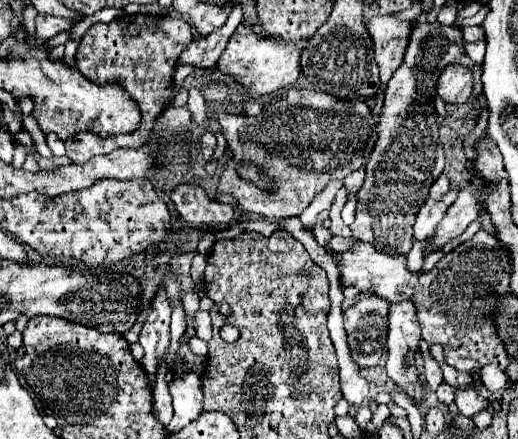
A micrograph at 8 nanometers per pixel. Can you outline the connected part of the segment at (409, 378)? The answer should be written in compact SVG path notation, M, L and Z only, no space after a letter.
M403 300L389 306L389 338L387 338L387 374L403 386L407 396L421 396L421 382L417 378L417 348L421 338L421 326L417 320L417 308L411 300Z

